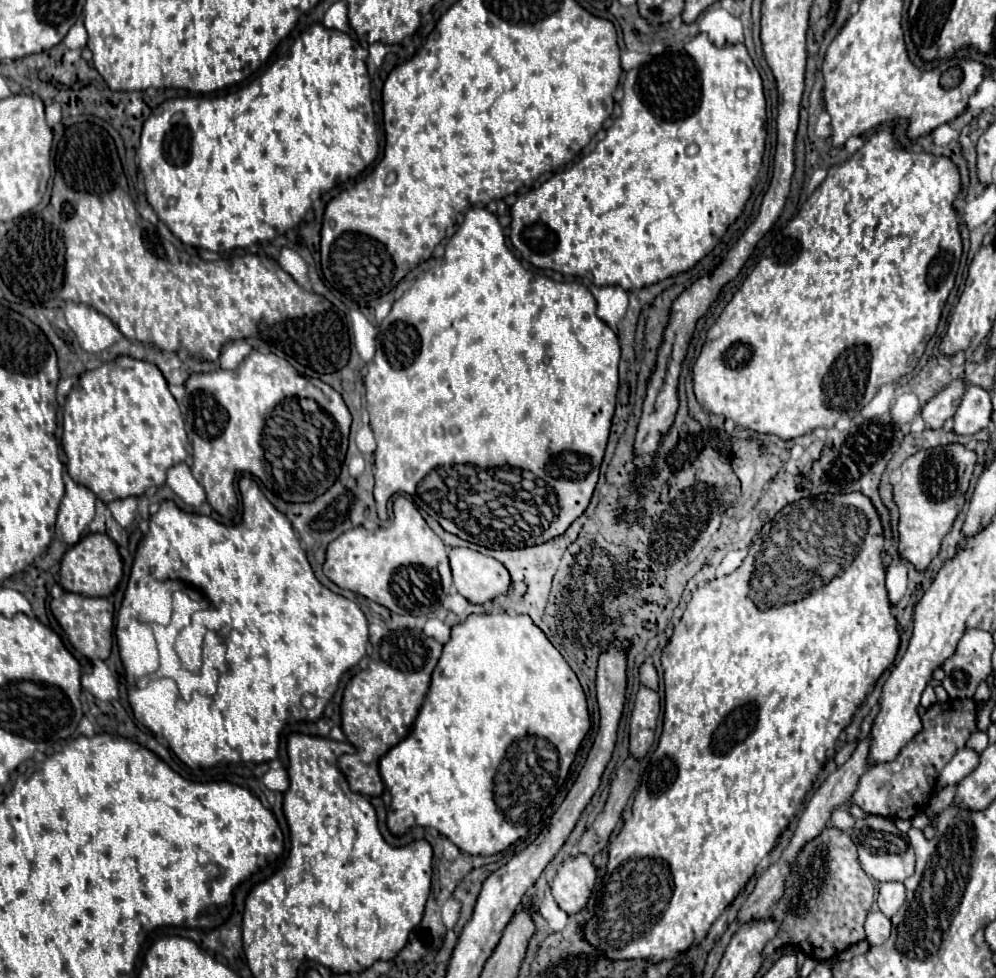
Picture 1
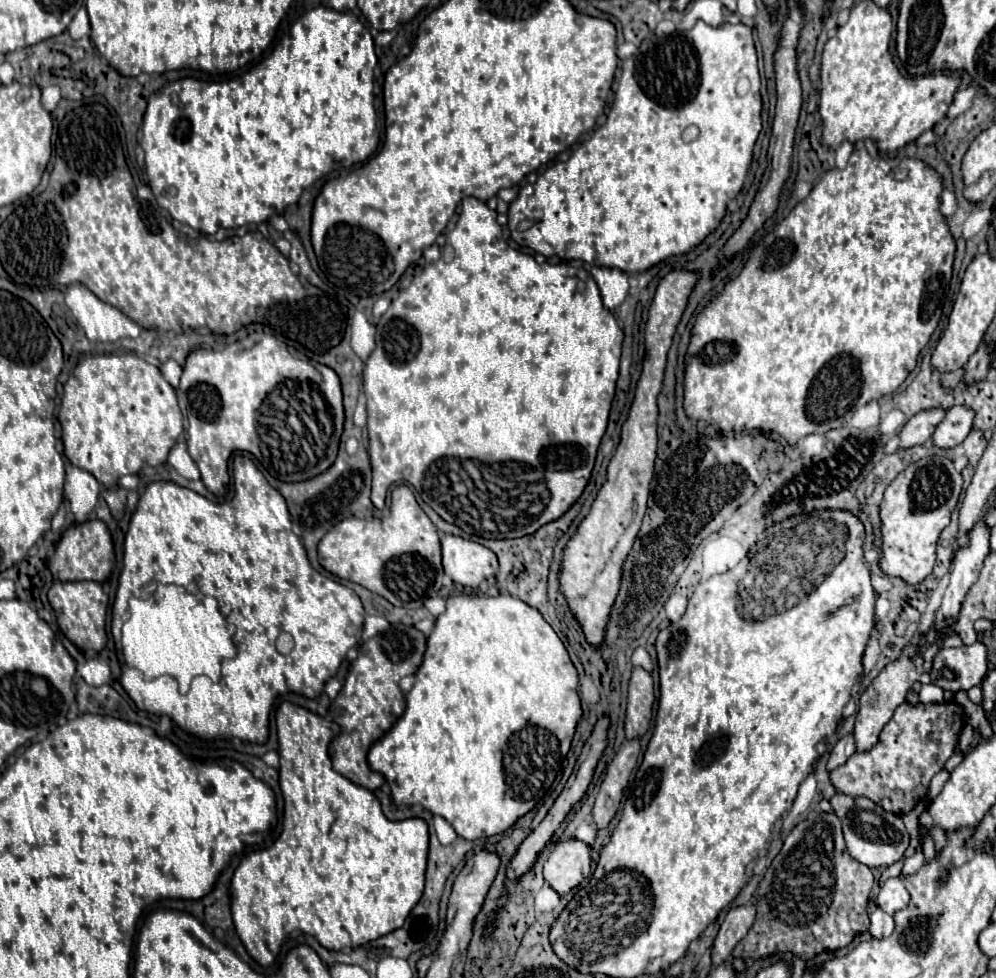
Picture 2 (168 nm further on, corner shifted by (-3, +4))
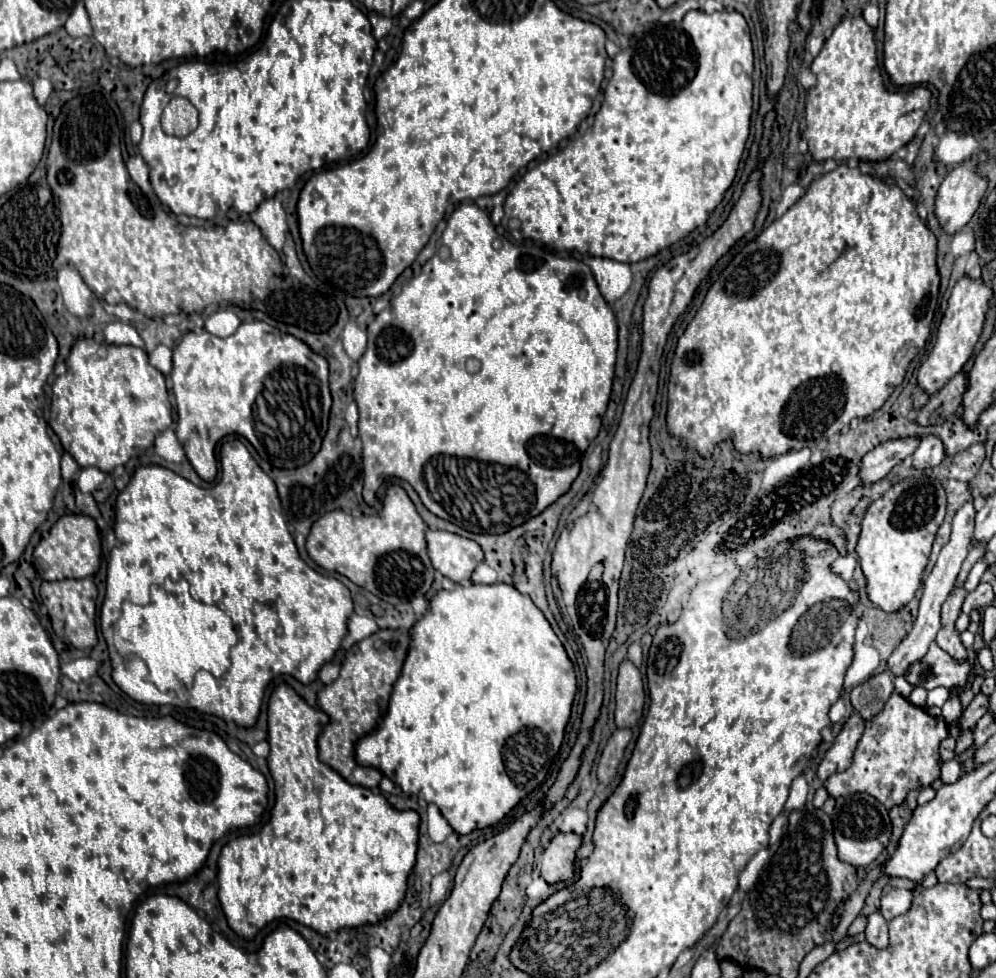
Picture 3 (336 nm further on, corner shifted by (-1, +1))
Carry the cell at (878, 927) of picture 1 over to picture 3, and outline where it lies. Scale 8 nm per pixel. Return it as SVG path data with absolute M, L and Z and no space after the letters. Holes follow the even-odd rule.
M873 912L867 916L867 928L865 928L867 942L875 948L885 948L887 946L887 920L883 918L881 912Z

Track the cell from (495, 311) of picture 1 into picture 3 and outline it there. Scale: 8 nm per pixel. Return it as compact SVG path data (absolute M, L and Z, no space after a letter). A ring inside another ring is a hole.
M465 202L455 208L451 218L447 220L447 228L441 236L441 244L451 250L451 256L447 260L433 256L423 266L421 274L415 276L407 286L403 286L401 294L391 300L391 306L383 312L389 316L381 314L379 320L369 324L367 328L369 346L363 358L357 362L361 370L355 378L355 402L359 406L359 438L363 442L363 472L365 472L363 500L369 506L373 506L375 492L379 490L383 480L395 476L407 480L419 494L425 508L435 516L449 520L475 534L505 534L507 530L521 526L527 520L539 516L547 506L551 506L559 496L563 496L571 488L573 480L579 476L583 454L589 448L591 440L595 440L599 434L601 418L607 410L609 394L612 392L613 368L615 368L615 352L617 352L617 322L611 306L603 300L587 264L583 264L577 258L555 256L543 250L541 244L503 246L503 240L497 237L495 226L491 224L487 210L481 210L473 202ZM469 458L485 458L485 462L479 464L479 460L469 460ZM501 464L507 464L509 468ZM479 496L487 496L487 498L509 496L511 502L505 500L505 504L481 504ZM509 504L511 510L519 510L517 506L529 506L529 510L523 508L525 514L511 514L511 510L507 510Z

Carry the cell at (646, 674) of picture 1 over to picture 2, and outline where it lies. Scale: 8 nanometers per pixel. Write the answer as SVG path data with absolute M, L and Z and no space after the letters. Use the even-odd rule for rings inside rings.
M637 647L637 649L633 651L631 663L633 663L635 667L643 667L645 671L653 671L653 663L651 663L651 657L649 657L649 653L645 651L645 647Z

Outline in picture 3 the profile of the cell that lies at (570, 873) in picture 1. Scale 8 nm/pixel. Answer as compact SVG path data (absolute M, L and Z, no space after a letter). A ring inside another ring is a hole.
M555 834L545 848L541 862L541 876L547 884L559 884L575 876L575 856L581 846L581 838L575 834Z

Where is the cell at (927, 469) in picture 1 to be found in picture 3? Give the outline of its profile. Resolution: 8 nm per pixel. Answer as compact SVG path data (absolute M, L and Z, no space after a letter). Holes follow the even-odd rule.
M911 476L893 484L879 500L875 500L861 524L857 554L867 580L867 594L873 606L895 612L903 608L917 592L923 570L929 562L931 544L947 510L947 492L939 480L931 476Z

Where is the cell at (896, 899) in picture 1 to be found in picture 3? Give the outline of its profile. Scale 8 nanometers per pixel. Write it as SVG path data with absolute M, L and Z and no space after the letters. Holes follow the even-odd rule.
M891 888L887 894L881 896L881 914L885 916L885 920L901 916L911 908L911 900L913 896L909 890Z

